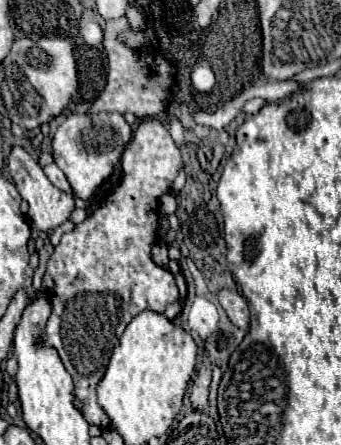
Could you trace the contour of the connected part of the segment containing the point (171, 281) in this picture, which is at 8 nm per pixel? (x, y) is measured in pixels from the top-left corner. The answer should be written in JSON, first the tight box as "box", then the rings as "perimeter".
{"box":[41,122,183,428],"perimeter":[[[141,122],[131,142],[127,144],[123,158],[121,158],[121,184],[113,189],[107,196],[103,206],[100,206],[87,220],[79,226],[75,226],[73,232],[67,232],[61,236],[61,242],[53,250],[53,266],[47,266],[47,272],[53,276],[53,290],[49,294],[51,300],[51,316],[47,320],[47,326],[41,334],[41,342],[55,348],[59,352],[59,358],[65,366],[65,370],[73,376],[75,384],[75,396],[83,402],[83,406],[89,410],[89,424],[97,424],[99,428],[109,428],[109,418],[97,404],[95,386],[101,380],[105,366],[111,358],[113,346],[121,338],[125,326],[131,320],[145,312],[163,312],[167,306],[171,306],[177,298],[177,286],[175,278],[169,270],[159,268],[151,258],[151,248],[159,238],[159,198],[171,190],[171,184],[183,166],[181,152],[171,140],[167,128],[161,122]]]}

